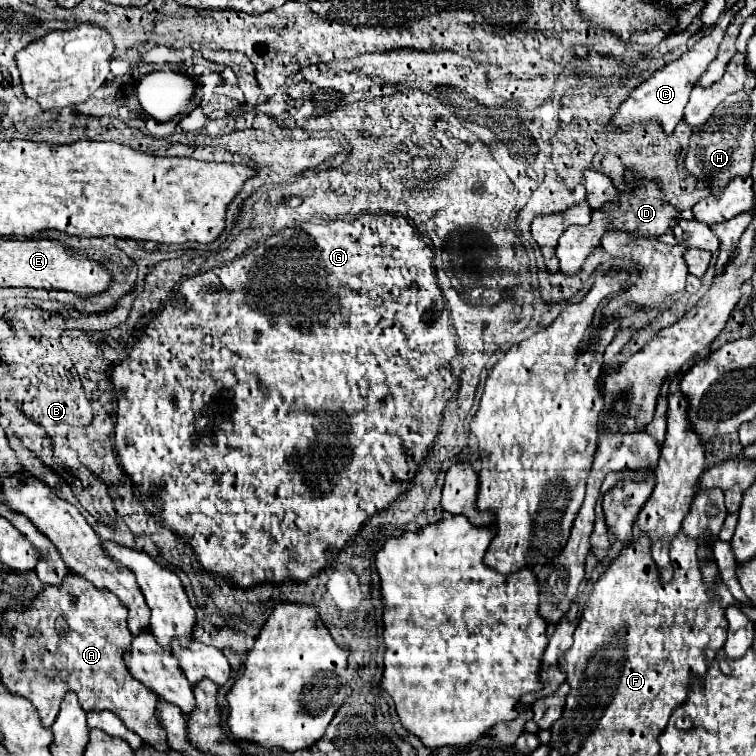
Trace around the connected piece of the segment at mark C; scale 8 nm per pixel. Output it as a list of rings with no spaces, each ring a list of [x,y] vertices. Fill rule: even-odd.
[[[716,23],[716,27],[708,35],[704,35],[698,43],[694,43],[684,55],[680,55],[676,61],[668,63],[666,67],[662,67],[660,71],[656,71],[652,77],[648,77],[646,81],[642,81],[628,95],[628,99],[620,105],[620,109],[616,111],[612,123],[616,127],[624,127],[624,125],[640,123],[640,121],[658,121],[658,123],[662,123],[662,127],[664,127],[666,133],[672,133],[674,127],[684,117],[684,107],[688,103],[692,87],[704,75],[704,71],[710,65],[710,61],[714,61],[716,55],[718,55],[718,45],[720,45],[720,41],[722,41],[722,37],[726,33],[724,25],[726,23]]]

